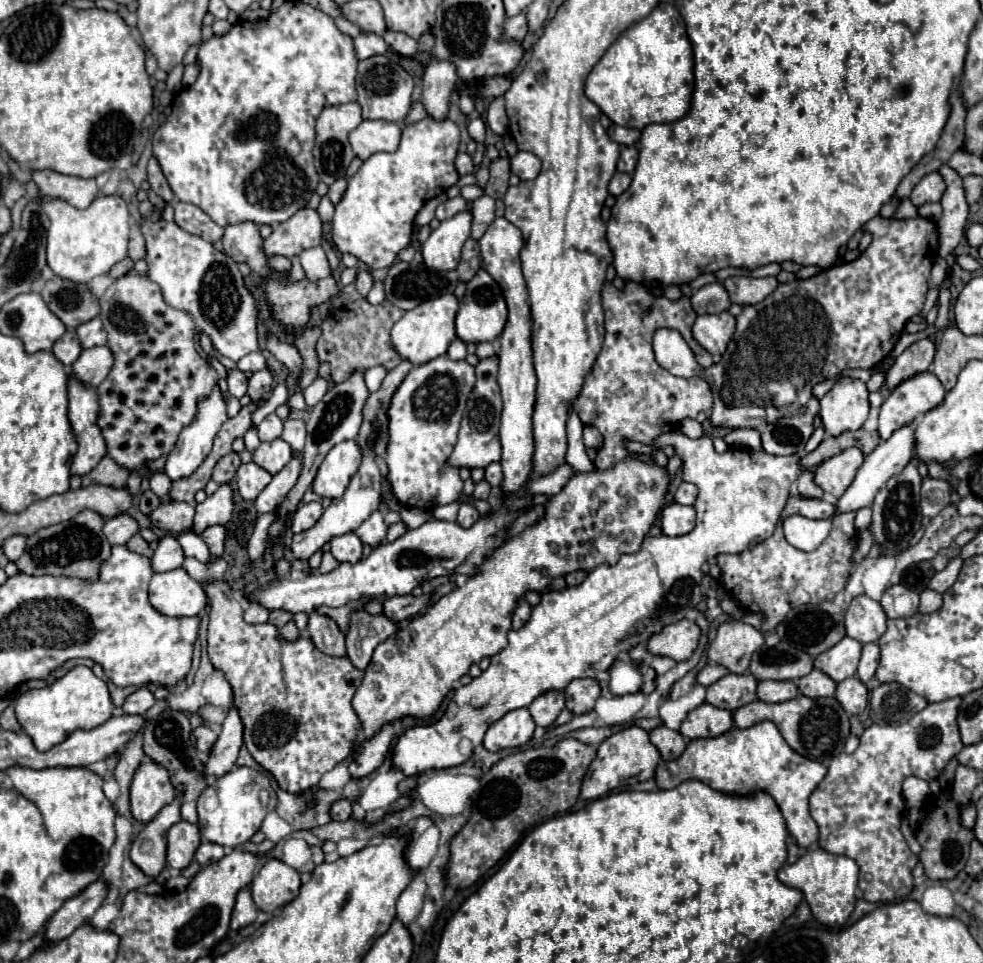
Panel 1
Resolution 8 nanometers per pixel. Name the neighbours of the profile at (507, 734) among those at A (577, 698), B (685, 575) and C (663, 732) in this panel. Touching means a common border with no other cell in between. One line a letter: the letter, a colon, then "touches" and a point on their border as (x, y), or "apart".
A: apart
B: touches (499, 719)
C: apart

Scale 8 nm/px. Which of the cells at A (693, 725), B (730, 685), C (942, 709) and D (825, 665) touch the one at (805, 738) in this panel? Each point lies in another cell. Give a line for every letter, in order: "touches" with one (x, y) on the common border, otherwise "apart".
A: touches (732, 719)
B: touches (744, 705)
C: touches (834, 755)
D: apart

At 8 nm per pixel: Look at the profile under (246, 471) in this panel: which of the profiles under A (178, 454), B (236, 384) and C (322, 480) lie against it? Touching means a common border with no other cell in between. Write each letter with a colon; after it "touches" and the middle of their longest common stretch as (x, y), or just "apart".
A: apart
B: apart
C: apart

